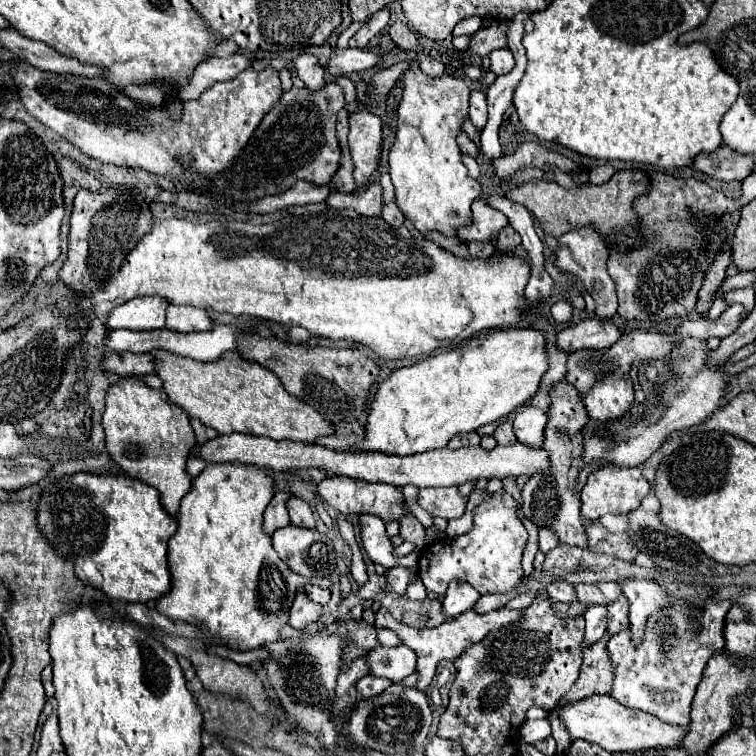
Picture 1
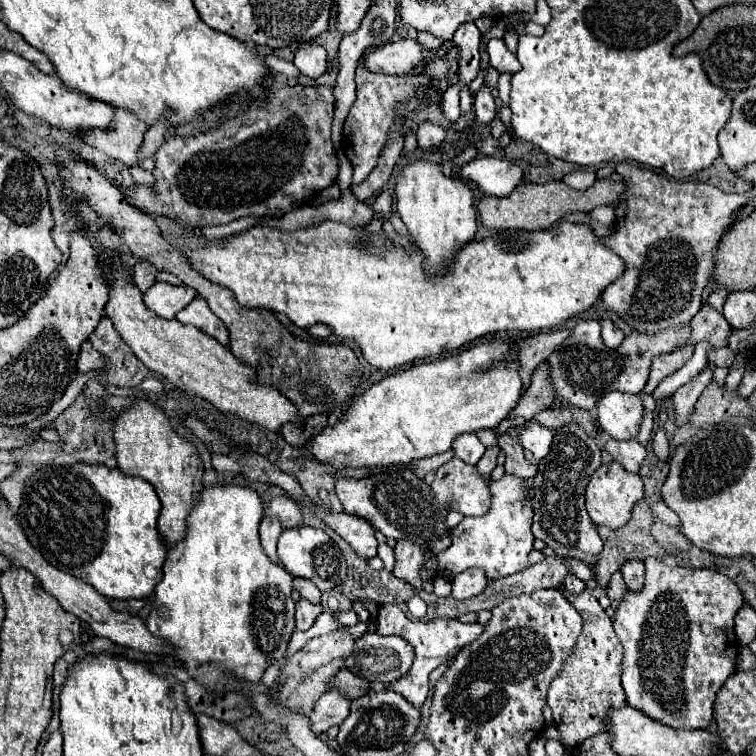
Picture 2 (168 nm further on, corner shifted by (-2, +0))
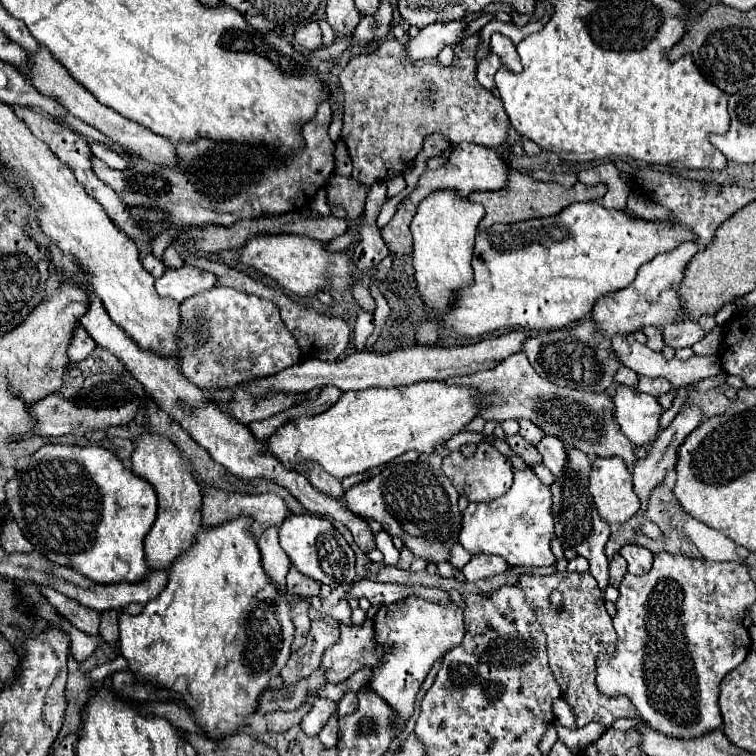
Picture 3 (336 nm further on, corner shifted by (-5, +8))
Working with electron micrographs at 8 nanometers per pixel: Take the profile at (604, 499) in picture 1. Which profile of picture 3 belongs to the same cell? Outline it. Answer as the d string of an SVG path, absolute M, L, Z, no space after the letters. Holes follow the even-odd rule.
M597 457L593 461L589 491L599 517L607 523L625 523L641 507L641 501L633 491L631 471L619 457Z

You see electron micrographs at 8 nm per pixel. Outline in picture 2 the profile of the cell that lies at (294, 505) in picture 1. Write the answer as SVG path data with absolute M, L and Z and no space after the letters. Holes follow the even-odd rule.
M282 495L282 497L274 497L266 509L264 509L264 515L274 515L280 519L282 527L284 529L290 529L290 527L300 527L302 525L302 513L300 513L300 505L296 501L292 501L290 497Z

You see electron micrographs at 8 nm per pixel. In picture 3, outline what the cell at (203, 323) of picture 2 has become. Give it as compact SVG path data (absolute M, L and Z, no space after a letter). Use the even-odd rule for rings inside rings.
M213 287L209 291L203 291L191 299L185 299L179 307L181 311L181 343L183 343L183 357L181 357L181 371L183 375L195 383L197 387L233 387L245 377L265 377L279 373L281 369L287 369L295 365L301 359L299 345L295 343L293 335L285 331L283 321L279 317L279 309L265 301L251 295L245 295L241 291L235 291L231 287Z

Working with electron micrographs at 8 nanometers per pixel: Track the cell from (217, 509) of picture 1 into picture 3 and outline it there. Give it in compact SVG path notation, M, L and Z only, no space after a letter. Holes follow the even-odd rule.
M243 515L207 529L199 529L199 533L195 535L193 545L183 551L183 555L179 555L173 565L169 567L169 583L167 587L159 593L159 597L155 597L151 603L145 605L145 609L137 615L137 617L129 617L127 613L121 613L119 617L119 629L121 629L121 639L119 639L119 653L129 661L129 669L133 673L137 673L137 677L149 679L149 681L159 681L163 687L171 689L177 695L183 695L183 703L199 715L199 723L203 723L203 731L207 731L209 737L227 737L237 733L239 727L243 727L243 719L247 715L251 715L255 711L255 699L259 697L259 691L263 691L263 687L269 685L269 679L273 675L279 675L281 667L287 663L289 655L291 655L291 645L293 645L293 633L295 633L295 625L291 621L291 609L293 603L287 599L285 593L281 593L281 589L271 581L271 577L265 573L263 565L261 565L261 551L257 547L257 541L251 533L251 523L253 519Z

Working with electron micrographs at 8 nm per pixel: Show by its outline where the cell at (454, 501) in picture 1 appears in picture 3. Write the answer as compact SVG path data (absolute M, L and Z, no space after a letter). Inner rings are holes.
M479 443L477 453L469 459L465 455L461 455L461 451L451 451L447 457L443 457L441 469L449 477L449 481L457 489L457 493L475 503L499 499L503 493L507 493L507 489L511 487L511 479L513 479L511 461L505 455L501 455L491 443Z

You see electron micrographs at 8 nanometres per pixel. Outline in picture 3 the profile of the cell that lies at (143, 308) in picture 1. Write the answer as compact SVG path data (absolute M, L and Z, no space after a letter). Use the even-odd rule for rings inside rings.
M197 267L167 269L163 277L155 281L157 293L161 297L171 297L177 303L183 303L187 297L193 297L211 287L215 287L215 277L209 271L199 271Z

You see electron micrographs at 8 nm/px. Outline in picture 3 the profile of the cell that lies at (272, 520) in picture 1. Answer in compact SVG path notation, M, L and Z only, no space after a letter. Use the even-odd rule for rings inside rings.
M267 527L263 531L263 535L257 539L257 545L261 549L261 563L267 571L267 575L271 575L271 579L285 591L285 575L289 571L289 557L285 555L285 551L279 547L277 541L277 527Z

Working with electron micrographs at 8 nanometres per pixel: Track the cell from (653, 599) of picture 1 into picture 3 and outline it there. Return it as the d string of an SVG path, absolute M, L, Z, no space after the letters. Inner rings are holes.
M627 545L619 551L619 555L629 563L631 575L643 575L653 565L653 553L645 547L639 547L639 545Z

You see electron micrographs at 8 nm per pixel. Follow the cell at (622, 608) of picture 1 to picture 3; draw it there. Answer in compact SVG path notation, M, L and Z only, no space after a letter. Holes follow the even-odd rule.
M617 553L617 555L609 561L609 584L617 587L617 585L621 583L621 579L623 579L625 573L627 573L627 561Z

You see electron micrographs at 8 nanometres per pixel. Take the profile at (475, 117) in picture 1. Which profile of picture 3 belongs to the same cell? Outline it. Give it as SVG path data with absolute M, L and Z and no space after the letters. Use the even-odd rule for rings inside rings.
M489 55L487 59L483 59L477 67L477 81L487 89L493 91L495 89L495 73L501 69L501 59L497 55Z

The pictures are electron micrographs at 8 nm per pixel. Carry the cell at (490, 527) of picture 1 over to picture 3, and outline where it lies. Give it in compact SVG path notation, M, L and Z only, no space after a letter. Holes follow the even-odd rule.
M513 469L511 489L491 503L469 503L463 511L459 543L471 555L487 553L503 557L511 567L547 567L555 563L549 539L553 539L551 491L531 469Z

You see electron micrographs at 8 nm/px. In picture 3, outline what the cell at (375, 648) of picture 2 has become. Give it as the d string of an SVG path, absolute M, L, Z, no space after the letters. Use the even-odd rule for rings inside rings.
M367 619L361 627L339 625L339 631L339 643L325 651L321 663L327 667L327 679L331 679L331 683L341 683L363 667L375 669L381 665L387 649L377 643L371 619Z

